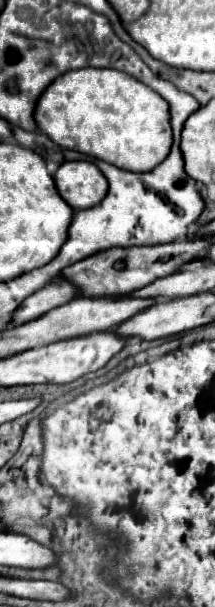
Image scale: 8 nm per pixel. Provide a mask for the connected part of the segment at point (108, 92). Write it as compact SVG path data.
M81 68L55 78L37 100L35 122L61 148L133 172L153 170L165 160L173 142L165 100L145 84L113 68Z

